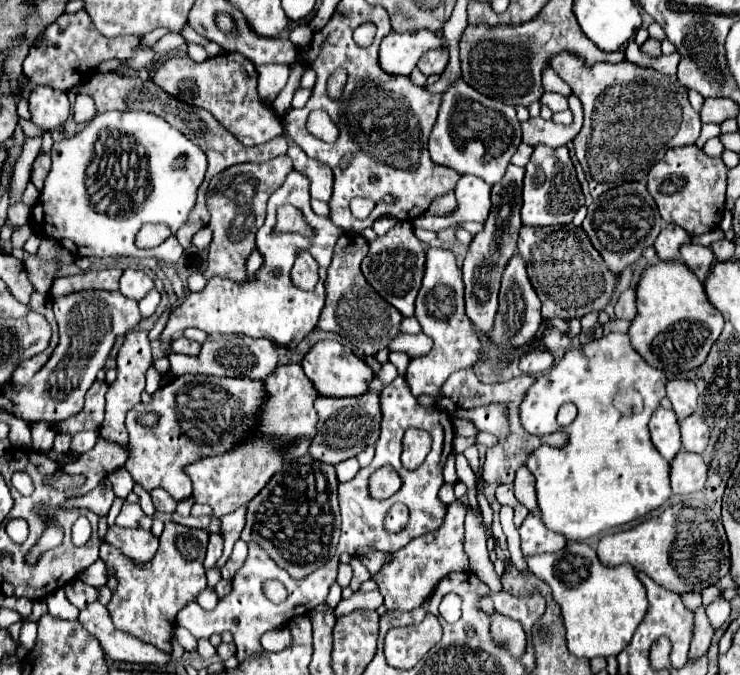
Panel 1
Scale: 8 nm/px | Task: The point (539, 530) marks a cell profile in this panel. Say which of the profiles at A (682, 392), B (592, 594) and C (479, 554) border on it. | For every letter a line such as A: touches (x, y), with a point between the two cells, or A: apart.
A: apart
B: touches (547, 551)
C: apart

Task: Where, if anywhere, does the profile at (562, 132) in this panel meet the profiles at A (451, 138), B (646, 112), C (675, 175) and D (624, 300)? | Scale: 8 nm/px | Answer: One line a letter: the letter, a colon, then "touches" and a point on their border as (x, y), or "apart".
A: touches (521, 132)
B: touches (583, 114)
C: apart
D: apart

